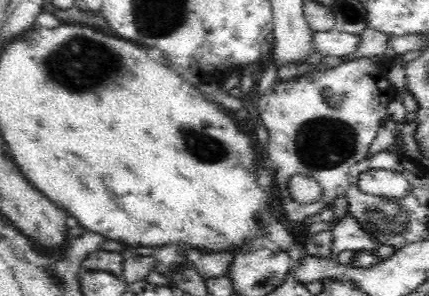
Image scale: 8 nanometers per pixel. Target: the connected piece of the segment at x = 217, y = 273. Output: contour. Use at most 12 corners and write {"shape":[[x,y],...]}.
{"shape":[[243,241],[235,251],[211,253],[184,248],[185,262],[195,265],[205,280],[228,274],[231,260],[253,245]]}

